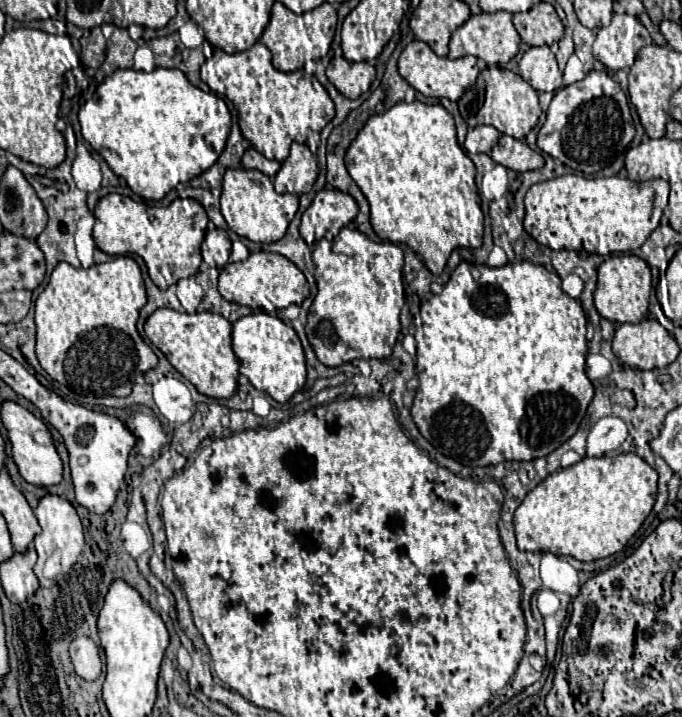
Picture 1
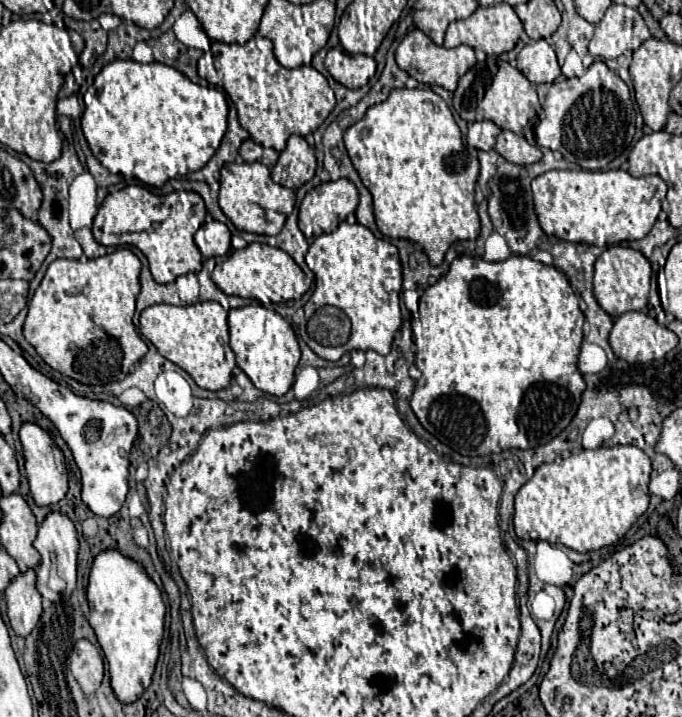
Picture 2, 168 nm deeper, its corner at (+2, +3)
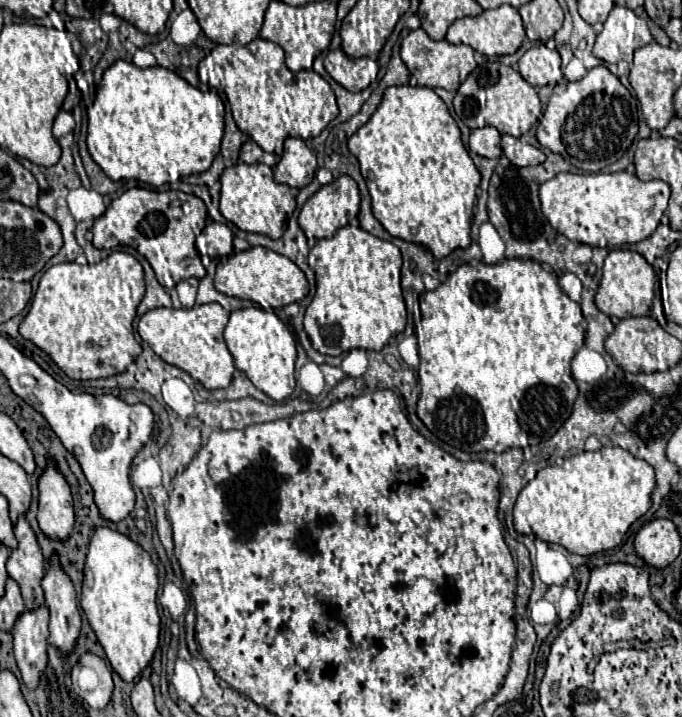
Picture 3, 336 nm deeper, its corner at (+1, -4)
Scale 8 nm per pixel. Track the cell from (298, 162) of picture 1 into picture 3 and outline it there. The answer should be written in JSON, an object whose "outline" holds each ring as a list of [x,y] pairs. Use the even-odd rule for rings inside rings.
{"outline":[[[288,137],[280,163],[274,167],[276,183],[284,183],[294,189],[306,187],[316,173],[316,155],[302,139]]]}

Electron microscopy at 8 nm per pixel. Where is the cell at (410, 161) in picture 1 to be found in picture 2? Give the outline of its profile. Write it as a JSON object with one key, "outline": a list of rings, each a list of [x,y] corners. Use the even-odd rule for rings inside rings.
{"outline":[[[431,88],[391,90],[385,102],[371,106],[357,124],[347,128],[345,148],[373,196],[381,234],[419,242],[433,266],[443,262],[453,242],[479,236],[473,200],[479,160],[465,150],[447,102]]]}

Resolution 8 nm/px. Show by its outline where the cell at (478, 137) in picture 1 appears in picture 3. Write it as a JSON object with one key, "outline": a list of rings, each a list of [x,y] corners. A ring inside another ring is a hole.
{"outline":[[[482,127],[482,129],[474,129],[470,133],[470,151],[494,159],[502,155],[502,147],[500,147],[500,133],[494,127]]]}

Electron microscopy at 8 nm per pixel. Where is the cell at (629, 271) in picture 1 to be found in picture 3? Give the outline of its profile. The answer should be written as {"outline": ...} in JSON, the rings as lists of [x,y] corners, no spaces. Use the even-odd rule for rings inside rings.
{"outline":[[[614,249],[604,259],[602,281],[596,291],[596,307],[608,317],[618,317],[618,319],[646,315],[652,305],[654,285],[656,285],[654,269],[640,253],[628,251],[628,249]]]}

